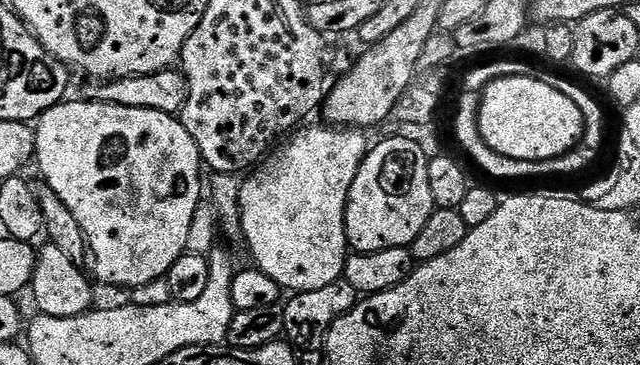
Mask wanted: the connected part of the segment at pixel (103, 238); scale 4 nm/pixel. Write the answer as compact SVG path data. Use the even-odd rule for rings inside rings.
M85 98L85 100L72 100L69 104L58 102L50 110L46 110L35 121L34 127L36 129L36 155L34 157L35 163L40 163L40 172L42 175L43 183L50 186L50 190L54 190L54 194L58 194L58 198L62 198L62 202L66 202L70 214L74 214L74 219L78 221L80 231L84 233L84 243L87 251L90 253L90 264L92 260L92 268L90 272L97 281L101 280L104 284L113 284L116 288L126 288L126 290L133 290L138 287L146 286L147 283L152 283L155 280L163 280L167 277L170 266L174 266L174 262L178 262L178 258L188 251L187 239L190 233L190 224L194 219L195 208L202 203L202 196L200 196L200 168L202 169L202 161L200 159L200 151L194 142L194 138L190 138L190 134L180 124L179 119L171 112L159 112L158 110L146 110L145 108L131 108L130 106L118 106L117 104L104 104L101 100L93 100Z

